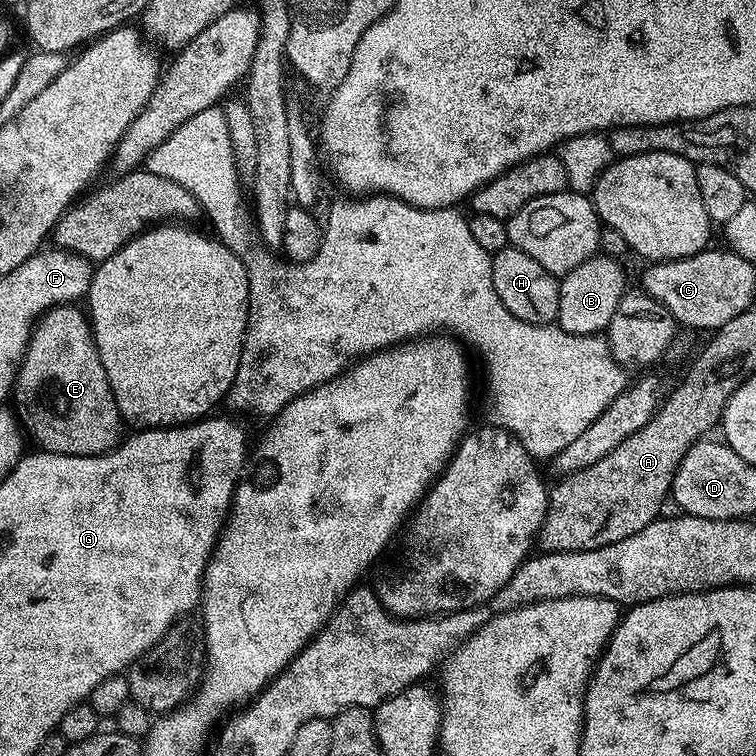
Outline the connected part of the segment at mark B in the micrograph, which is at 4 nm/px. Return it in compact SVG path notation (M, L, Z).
M597 254L582 262L582 266L567 272L560 280L556 324L575 336L594 336L603 333L610 318L614 318L614 310L618 310L618 302L626 291L624 266L621 261L614 260L611 256Z

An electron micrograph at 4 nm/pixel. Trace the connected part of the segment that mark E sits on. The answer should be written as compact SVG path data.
M61 304L49 308L35 321L32 334L28 337L28 349L24 351L24 361L16 372L15 411L22 421L23 431L30 440L32 435L37 449L67 456L100 456L120 443L122 421L110 390L110 378L106 378L106 366L102 366L96 339L92 337L89 317L81 312L72 304Z

